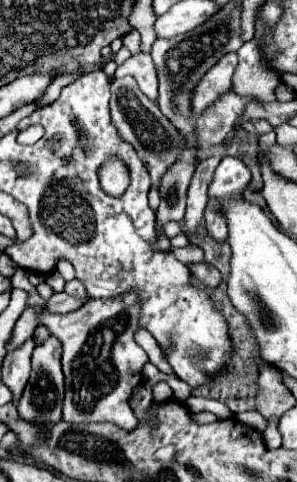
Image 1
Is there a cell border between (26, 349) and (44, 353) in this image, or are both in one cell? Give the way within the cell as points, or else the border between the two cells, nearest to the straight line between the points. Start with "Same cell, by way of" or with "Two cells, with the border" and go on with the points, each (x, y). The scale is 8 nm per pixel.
Two cells, with the border (17, 404), (18, 399), (22, 396), (26, 383), (28, 383), (28, 379), (30, 378), (31, 358), (33, 355), (33, 350), (37, 347), (37, 344)

